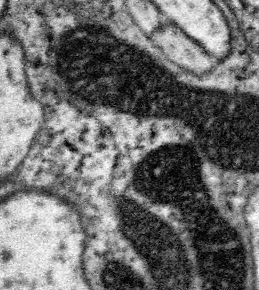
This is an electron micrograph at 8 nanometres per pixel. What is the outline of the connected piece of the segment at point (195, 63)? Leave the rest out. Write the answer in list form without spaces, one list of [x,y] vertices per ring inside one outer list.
[[[172,24],[162,27],[151,37],[170,62],[185,71],[194,72],[196,76],[213,72],[218,66],[218,61],[207,55],[196,41],[190,40]]]

